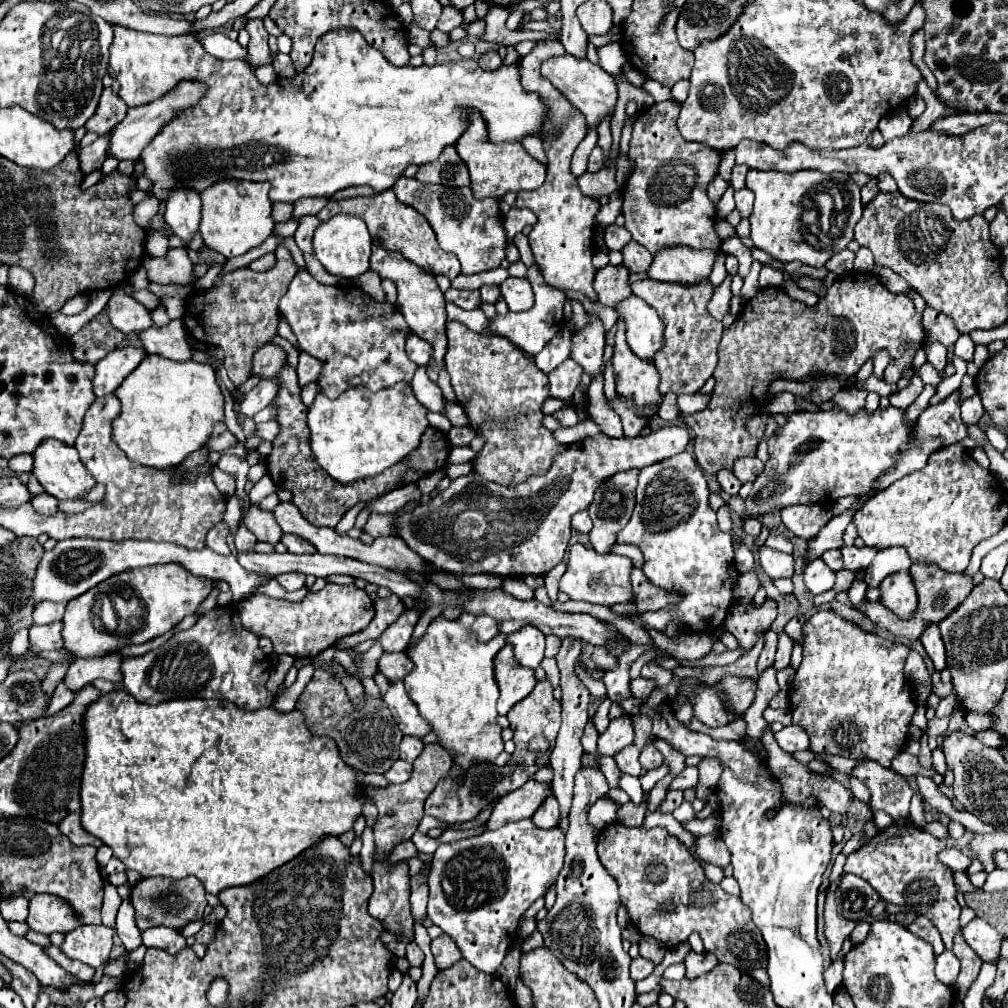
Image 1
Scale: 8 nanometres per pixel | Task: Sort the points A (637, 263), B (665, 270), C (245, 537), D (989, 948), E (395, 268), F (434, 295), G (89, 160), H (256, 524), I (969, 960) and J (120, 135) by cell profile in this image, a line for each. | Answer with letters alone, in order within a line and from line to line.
A
B
C
D
E F
G
H
I
J

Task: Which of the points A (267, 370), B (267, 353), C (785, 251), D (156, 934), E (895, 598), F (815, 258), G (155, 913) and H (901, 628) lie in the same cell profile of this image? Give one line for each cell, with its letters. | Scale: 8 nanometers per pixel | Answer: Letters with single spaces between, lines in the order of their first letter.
A B
C F
D
E
G
H

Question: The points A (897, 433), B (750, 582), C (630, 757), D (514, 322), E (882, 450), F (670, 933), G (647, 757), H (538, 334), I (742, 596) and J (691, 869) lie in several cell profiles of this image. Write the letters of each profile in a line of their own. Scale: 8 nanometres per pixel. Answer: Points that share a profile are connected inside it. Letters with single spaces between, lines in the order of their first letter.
A E
B I
C
D H
F J
G

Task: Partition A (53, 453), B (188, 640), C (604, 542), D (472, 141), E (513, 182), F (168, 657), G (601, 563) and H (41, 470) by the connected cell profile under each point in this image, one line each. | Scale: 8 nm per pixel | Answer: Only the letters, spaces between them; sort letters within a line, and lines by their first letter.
A H
B F
C
D E
G

